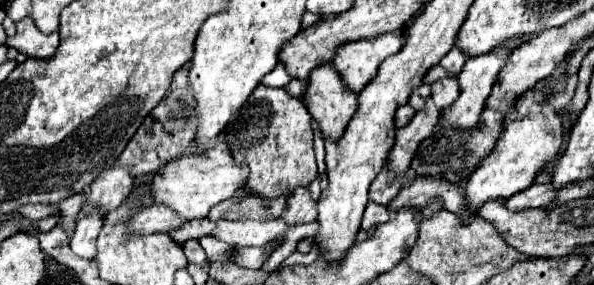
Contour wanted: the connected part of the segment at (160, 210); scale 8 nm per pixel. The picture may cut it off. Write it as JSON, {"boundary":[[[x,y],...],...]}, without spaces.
{"boundary":[[[153,204],[149,208],[143,208],[131,218],[131,232],[139,234],[157,234],[157,232],[169,232],[171,228],[177,228],[179,216],[161,204]]]}

